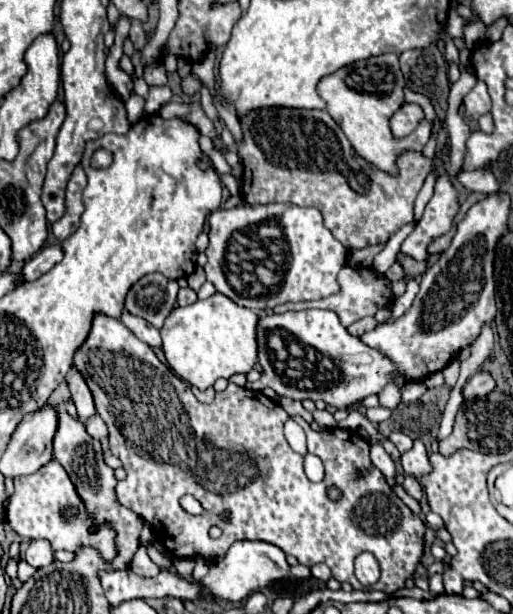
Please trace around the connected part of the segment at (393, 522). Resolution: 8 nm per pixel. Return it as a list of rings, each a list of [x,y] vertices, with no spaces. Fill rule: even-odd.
[[[96,315],[92,331],[84,345],[76,351],[74,365],[86,377],[98,415],[104,419],[110,431],[110,451],[122,461],[128,477],[116,485],[118,501],[138,513],[154,529],[156,541],[160,541],[176,557],[204,557],[212,563],[220,561],[234,541],[266,541],[280,547],[286,555],[294,555],[302,565],[312,567],[326,563],[332,577],[340,583],[348,581],[360,591],[384,591],[388,595],[404,589],[404,583],[412,579],[416,567],[424,555],[424,531],[426,525],[416,517],[402,499],[390,489],[386,477],[370,461],[370,445],[356,433],[346,429],[322,429],[314,431],[300,415],[290,417],[276,401],[258,391],[250,391],[228,383],[222,393],[216,393],[212,403],[200,403],[190,385],[176,377],[154,351],[136,339],[136,335],[118,319]],[[294,419],[306,433],[308,453],[322,459],[326,475],[320,483],[312,483],[304,473],[304,457],[294,453],[284,437],[284,423]],[[358,469],[370,469],[366,477],[358,479]],[[336,487],[340,499],[330,499],[328,489]],[[182,495],[194,495],[204,507],[206,515],[188,515],[178,499]],[[230,511],[230,519],[222,521],[218,513]],[[218,525],[222,537],[210,539],[208,529]],[[370,551],[380,563],[380,579],[374,585],[362,585],[354,575],[354,559]]]

